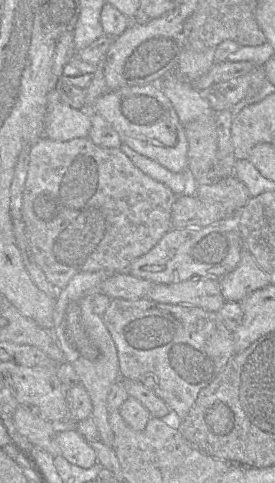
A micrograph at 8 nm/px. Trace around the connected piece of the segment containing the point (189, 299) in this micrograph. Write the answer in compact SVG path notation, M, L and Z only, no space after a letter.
M192 278L173 284L154 284L147 299L163 304L200 307L218 312L225 304L219 280Z

